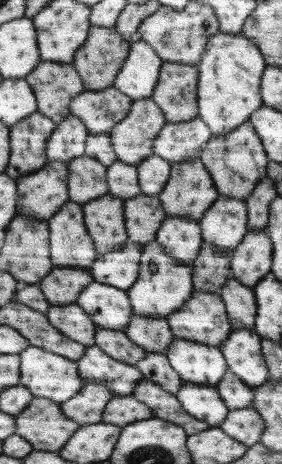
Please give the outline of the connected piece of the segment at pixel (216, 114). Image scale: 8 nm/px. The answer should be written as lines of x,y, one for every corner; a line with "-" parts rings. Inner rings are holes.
219,32
217,35
213,35
207,42
205,54
201,56
197,67
200,68
200,120
207,124
214,136
225,136
232,132
233,128
241,127
241,124
249,121
253,112
264,106
261,96
259,96
259,80
265,70
263,54
257,45
253,44
253,40
249,40
242,33
223,34
223,32

